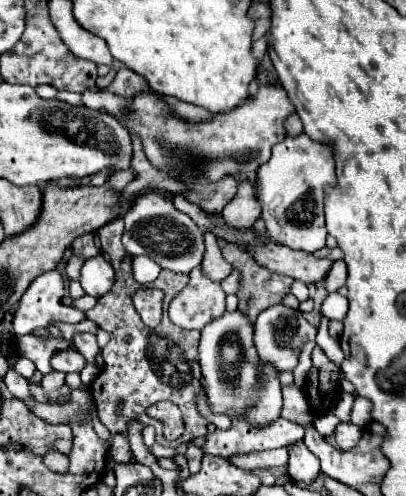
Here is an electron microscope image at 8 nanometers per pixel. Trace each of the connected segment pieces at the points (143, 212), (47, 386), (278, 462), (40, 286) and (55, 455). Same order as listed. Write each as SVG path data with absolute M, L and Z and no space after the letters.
M157 187L145 189L143 195L129 207L125 213L125 233L123 233L123 247L131 255L147 255L163 269L173 273L191 273L195 267L201 267L205 255L205 241L203 231L191 221L191 217L179 211L173 205L175 195Z
M53 371L53 373L45 375L43 381L41 381L41 387L43 387L45 393L55 393L55 391L59 391L63 385L65 385L65 375L59 373L59 371Z
M269 449L269 451L253 451L253 453L241 453L229 457L231 463L235 463L241 469L271 469L271 467L285 467L287 465L287 449Z
M57 271L39 275L19 301L13 317L15 335L27 335L35 327L51 323L81 323L85 313L75 307L61 305L63 277Z
M47 451L43 455L43 463L47 469L51 469L55 473L67 473L69 471L69 457L65 453L59 453L59 451Z

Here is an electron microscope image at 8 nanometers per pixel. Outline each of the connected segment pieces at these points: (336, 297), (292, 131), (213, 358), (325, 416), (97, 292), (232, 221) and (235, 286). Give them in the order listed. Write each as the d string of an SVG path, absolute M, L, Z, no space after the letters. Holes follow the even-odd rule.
M329 293L321 305L321 315L329 321L343 321L347 315L347 299L339 293Z
M293 113L291 117L285 119L285 131L287 131L287 135L291 135L291 137L297 137L297 135L303 131L303 125L297 113Z
M225 313L223 317L215 319L215 323L209 323L201 331L201 345L199 345L199 363L203 369L203 381L209 397L209 405L213 413L227 415L229 417L242 417L249 423L263 425L271 423L281 415L281 383L279 374L271 365L261 365L255 345L253 345L253 325L251 321L239 313ZM227 335L235 335L239 339L241 347L241 361L235 365L239 375L233 379L227 378L227 373L223 371L223 339ZM258 374L262 374L259 379Z
M323 411L323 413L317 413L317 419L315 419L315 429L317 429L323 437L327 437L327 435L331 435L331 433L335 431L335 427L337 427L339 423L341 423L341 421L339 421L333 413Z
M97 255L83 263L79 281L81 281L85 293L89 293L93 297L101 297L111 291L111 287L115 283L115 271L109 261L105 261L101 255Z
M249 181L241 183L241 193L235 195L235 199L226 205L222 216L233 229L249 229L261 215L261 205L255 199Z
M233 269L233 271L221 281L221 287L223 287L225 293L233 293L233 295L235 295L235 293L239 291L239 287L241 287L239 275L241 275L241 271L239 271L239 269Z

